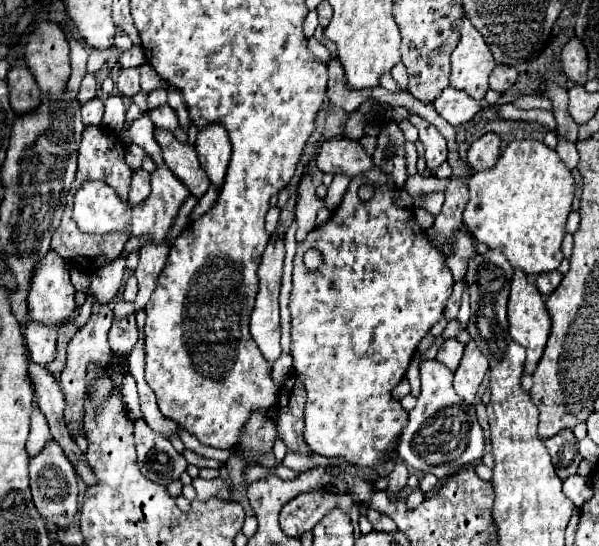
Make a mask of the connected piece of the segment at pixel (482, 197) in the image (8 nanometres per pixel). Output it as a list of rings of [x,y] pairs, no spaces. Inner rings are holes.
[[[512,140],[508,148],[500,154],[494,168],[476,172],[470,182],[470,200],[464,208],[464,226],[470,230],[470,234],[486,244],[488,248],[498,248],[508,258],[512,268],[522,270],[530,276],[536,276],[540,272],[556,270],[562,262],[560,244],[566,234],[566,218],[570,214],[572,198],[574,198],[574,178],[570,170],[564,166],[556,150],[548,148],[540,140]]]

